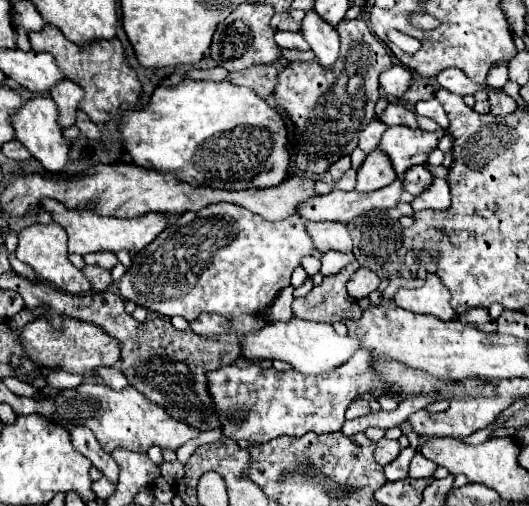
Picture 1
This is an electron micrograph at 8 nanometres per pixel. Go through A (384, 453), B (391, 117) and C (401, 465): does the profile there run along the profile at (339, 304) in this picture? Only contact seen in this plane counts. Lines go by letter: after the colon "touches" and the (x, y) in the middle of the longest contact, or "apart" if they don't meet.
A: apart
B: apart
C: apart

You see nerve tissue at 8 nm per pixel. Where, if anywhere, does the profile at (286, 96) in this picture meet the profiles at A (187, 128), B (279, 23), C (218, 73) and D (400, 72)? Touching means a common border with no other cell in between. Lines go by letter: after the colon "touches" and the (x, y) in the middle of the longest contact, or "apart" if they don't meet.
A: touches (291, 154)
B: apart
C: apart
D: touches (378, 79)

